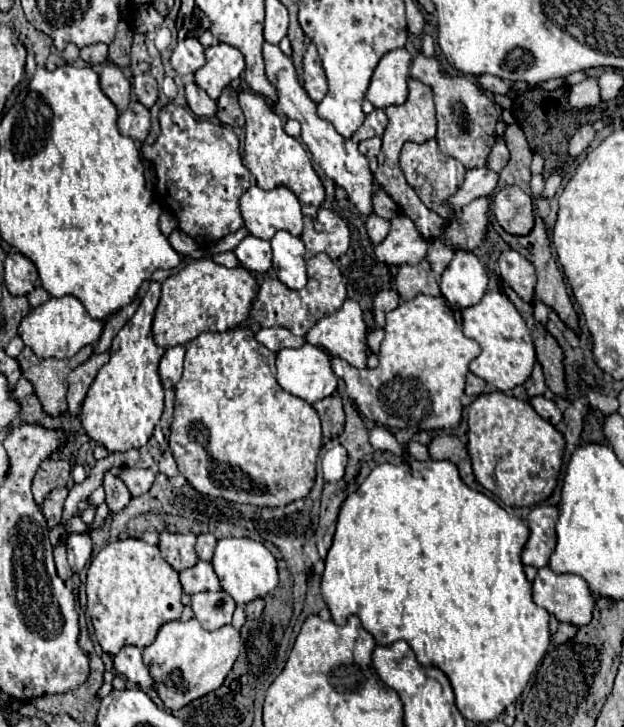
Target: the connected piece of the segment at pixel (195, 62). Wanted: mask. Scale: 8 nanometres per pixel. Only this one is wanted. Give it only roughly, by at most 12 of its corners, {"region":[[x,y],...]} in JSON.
{"region":[[185,38],[171,54],[171,66],[181,76],[205,64],[197,38]]}

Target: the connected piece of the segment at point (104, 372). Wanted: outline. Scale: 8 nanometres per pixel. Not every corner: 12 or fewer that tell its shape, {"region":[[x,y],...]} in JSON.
{"region":[[151,282],[79,412],[109,452],[145,446],[163,412]]}

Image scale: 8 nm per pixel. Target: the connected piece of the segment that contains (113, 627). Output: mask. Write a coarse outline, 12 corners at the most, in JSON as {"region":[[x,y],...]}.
{"region":[[109,542],[87,570],[103,652],[149,646],[181,616],[157,546]]}

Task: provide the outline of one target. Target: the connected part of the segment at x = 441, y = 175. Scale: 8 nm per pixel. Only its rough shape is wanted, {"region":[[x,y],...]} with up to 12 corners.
{"region":[[437,140],[407,142],[399,164],[427,208],[453,220],[465,166]]}

